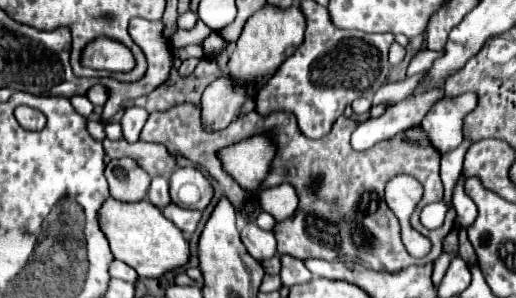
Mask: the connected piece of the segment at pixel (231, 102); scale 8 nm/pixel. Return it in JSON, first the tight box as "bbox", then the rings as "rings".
{"bbox":[202,74,246,130],"rings":[[[230,74],[216,78],[202,94],[202,124],[206,130],[222,130],[226,128],[236,112],[246,102],[246,90],[238,90],[234,82],[230,82]]]}

